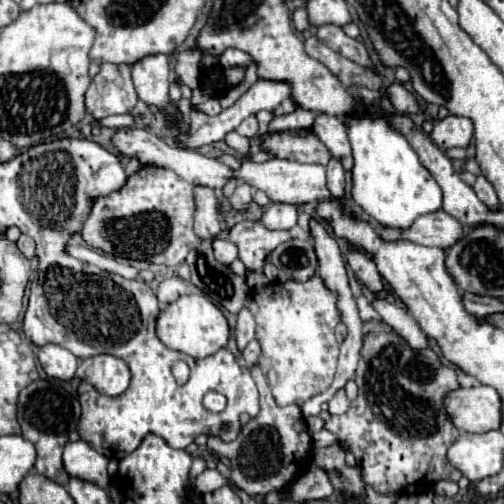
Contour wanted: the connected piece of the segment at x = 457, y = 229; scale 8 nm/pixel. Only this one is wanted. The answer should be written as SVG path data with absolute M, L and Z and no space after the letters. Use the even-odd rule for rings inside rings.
M443 210L433 214L423 214L409 226L409 230L397 228L381 228L381 238L385 240L409 240L421 246L437 246L449 248L463 236L463 226Z

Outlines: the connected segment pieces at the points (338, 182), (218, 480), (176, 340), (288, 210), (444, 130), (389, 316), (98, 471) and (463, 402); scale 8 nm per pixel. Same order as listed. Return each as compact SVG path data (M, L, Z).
M331 158L327 164L327 186L335 200L343 200L345 196L345 170L339 160Z
M203 470L203 474L199 474L195 478L195 490L201 492L201 494L207 494L207 492L213 492L225 484L231 484L227 478L223 478L217 470Z
M187 294L163 308L157 320L157 336L171 350L185 352L193 358L205 358L227 346L229 324L223 312L205 294Z
M273 204L263 210L261 224L269 230L289 230L297 224L297 208L293 204Z
M449 114L435 124L431 138L441 150L449 150L453 146L467 148L473 138L473 122L469 118Z
M383 296L381 298L373 298L373 308L379 312L379 316L383 318L385 324L389 324L399 336L403 336L407 340L407 344L415 350L427 348L429 342L423 334L423 330L419 328L419 324L411 318L411 314L391 302L387 302Z
M69 442L63 452L63 464L69 476L93 482L101 488L109 486L107 476L107 458L99 452L95 452L87 442Z
M491 386L459 388L445 396L451 422L463 432L489 432L501 428L501 398Z

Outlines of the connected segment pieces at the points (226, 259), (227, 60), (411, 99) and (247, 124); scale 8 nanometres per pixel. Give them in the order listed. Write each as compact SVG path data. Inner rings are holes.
M215 240L213 242L213 254L215 254L217 262L229 266L237 258L237 246L231 242L225 242L225 240Z
M229 48L229 50L225 50L225 52L221 54L219 64L221 64L223 68L231 68L231 66L243 66L243 68L247 68L247 66L251 64L251 56L245 54L245 52L241 52L241 50Z
M391 84L391 86L387 88L387 98L389 98L391 104L393 104L399 112L403 112L403 114L421 110L421 106L417 104L413 92L409 92L403 84Z
M251 114L249 118L245 118L245 122L241 122L239 126L237 126L237 132L241 134L241 136L247 136L247 138L253 138L255 134L257 134L257 118Z

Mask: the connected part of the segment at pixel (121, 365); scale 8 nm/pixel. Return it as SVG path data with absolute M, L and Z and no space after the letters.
M109 354L83 360L77 368L77 376L95 386L95 390L105 396L119 396L127 390L131 380L129 366L121 358Z

